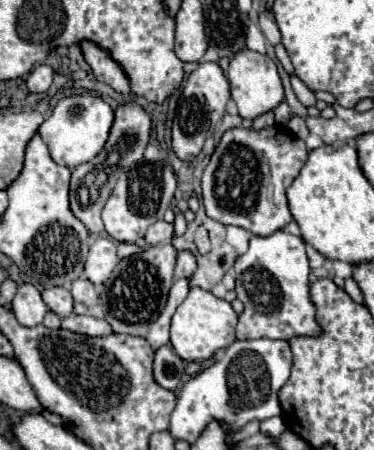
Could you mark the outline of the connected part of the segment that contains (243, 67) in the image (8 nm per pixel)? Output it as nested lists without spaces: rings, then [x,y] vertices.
[[[247,48],[239,50],[229,62],[227,80],[233,88],[233,100],[237,104],[241,118],[257,118],[259,114],[277,108],[277,104],[283,102],[283,98],[285,98],[281,78],[277,74],[277,66],[267,54],[259,54],[259,52],[247,50]]]

